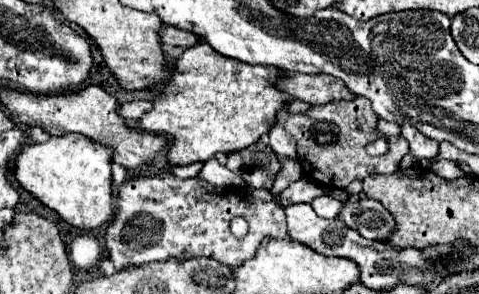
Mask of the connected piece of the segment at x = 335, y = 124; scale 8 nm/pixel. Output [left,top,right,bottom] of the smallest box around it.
[284,97,408,189]

